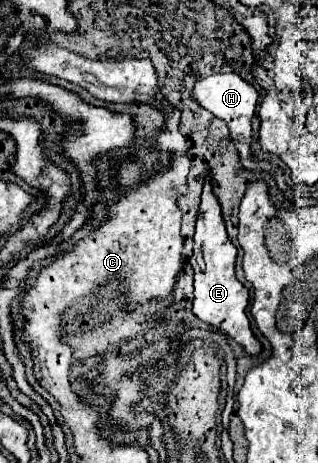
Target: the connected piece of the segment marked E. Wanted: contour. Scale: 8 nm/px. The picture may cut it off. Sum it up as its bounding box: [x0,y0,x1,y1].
[189,182,261,356]

